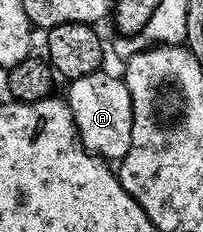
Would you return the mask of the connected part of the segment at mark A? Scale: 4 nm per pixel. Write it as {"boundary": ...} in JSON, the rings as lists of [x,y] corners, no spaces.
{"boundary":[[[106,71],[72,78],[68,82],[67,104],[73,121],[77,124],[77,135],[86,149],[110,163],[119,163],[131,148],[133,108],[131,95],[120,76],[112,77]]]}

